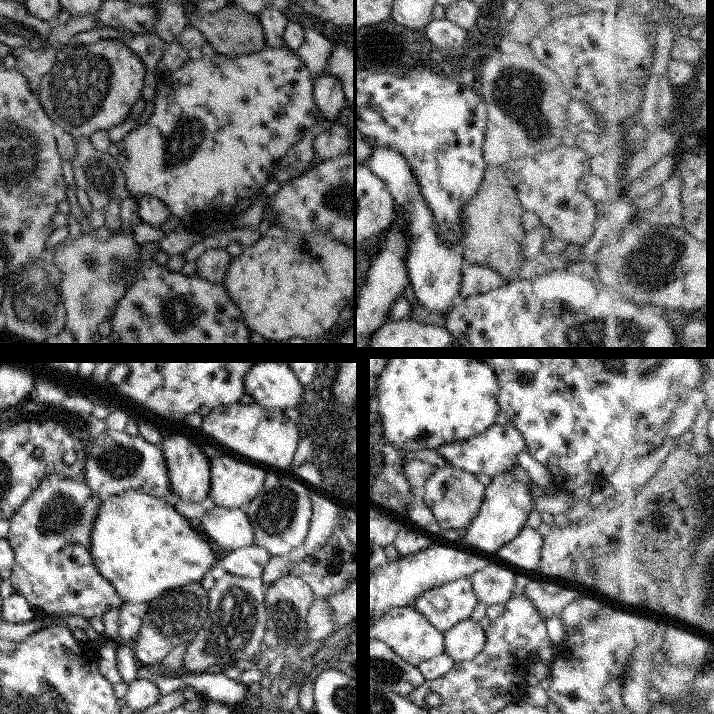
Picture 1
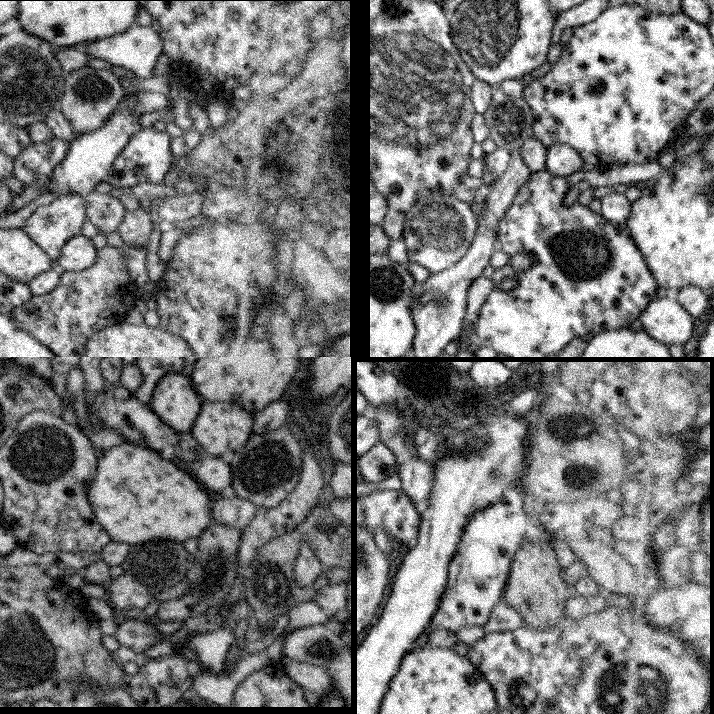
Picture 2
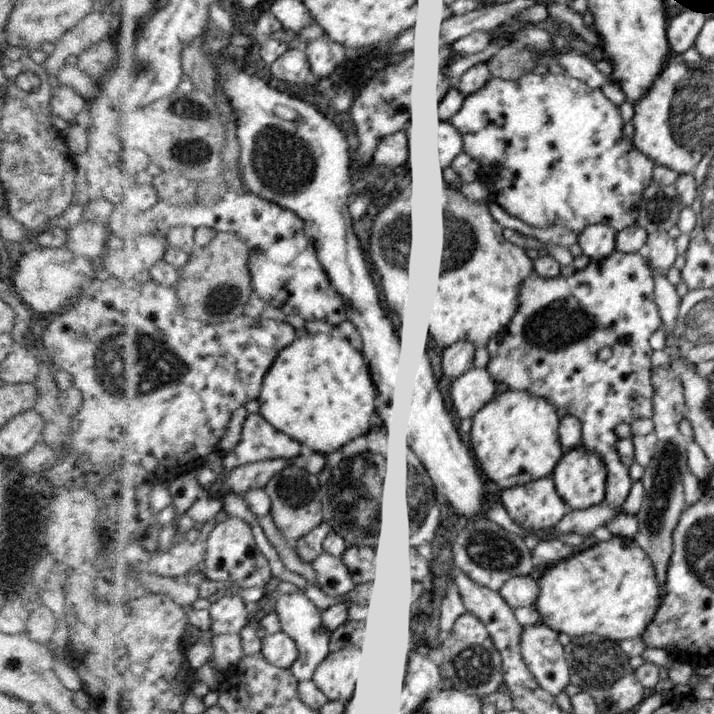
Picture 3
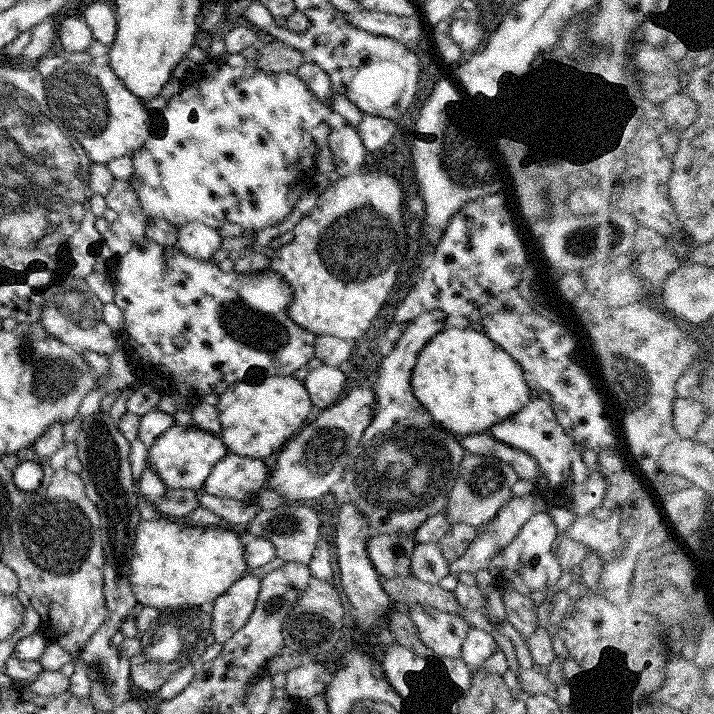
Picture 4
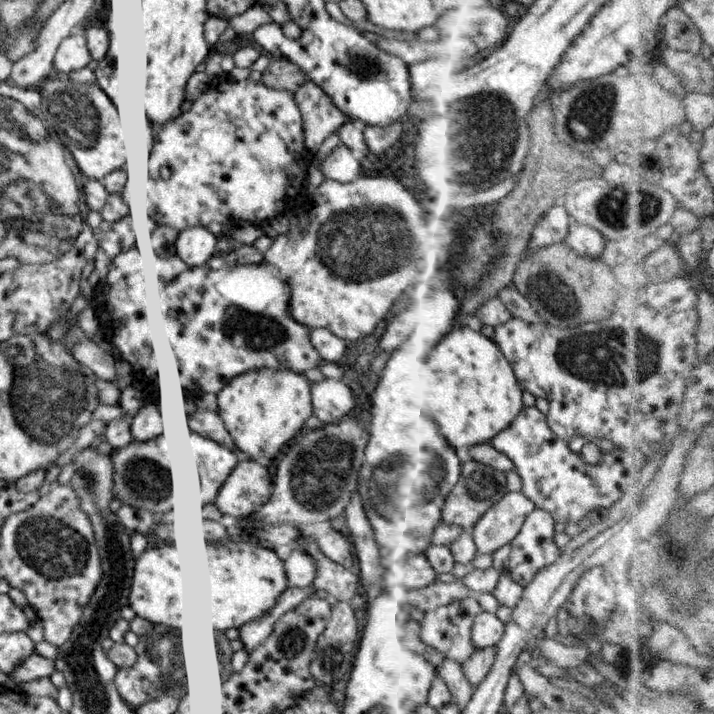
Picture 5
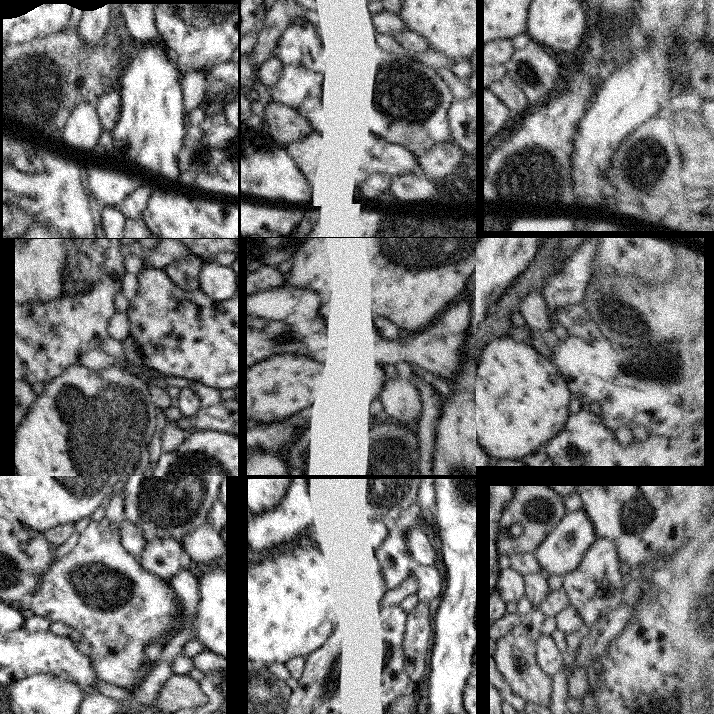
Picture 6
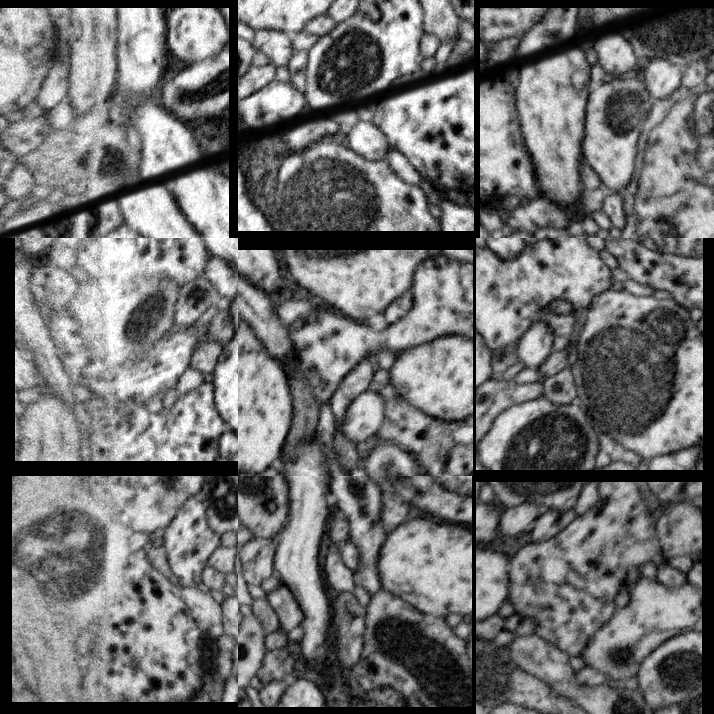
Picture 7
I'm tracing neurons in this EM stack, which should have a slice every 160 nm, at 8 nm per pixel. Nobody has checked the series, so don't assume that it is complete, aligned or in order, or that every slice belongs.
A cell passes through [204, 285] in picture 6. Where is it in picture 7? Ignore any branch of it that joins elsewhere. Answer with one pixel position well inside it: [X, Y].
[504, 239]

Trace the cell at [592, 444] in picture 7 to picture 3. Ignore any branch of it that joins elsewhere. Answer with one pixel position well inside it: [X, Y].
[579, 477]

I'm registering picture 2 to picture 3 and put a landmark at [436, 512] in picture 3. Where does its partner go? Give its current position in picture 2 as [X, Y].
[326, 438]

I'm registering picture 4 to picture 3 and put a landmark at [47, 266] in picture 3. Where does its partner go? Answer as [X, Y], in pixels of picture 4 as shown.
[690, 284]

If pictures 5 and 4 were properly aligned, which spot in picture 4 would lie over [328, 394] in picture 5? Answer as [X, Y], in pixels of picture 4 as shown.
[332, 388]

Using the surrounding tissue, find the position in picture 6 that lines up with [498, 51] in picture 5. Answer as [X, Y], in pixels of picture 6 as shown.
[540, 92]

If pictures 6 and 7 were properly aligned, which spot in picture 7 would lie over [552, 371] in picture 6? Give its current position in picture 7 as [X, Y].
[227, 345]

